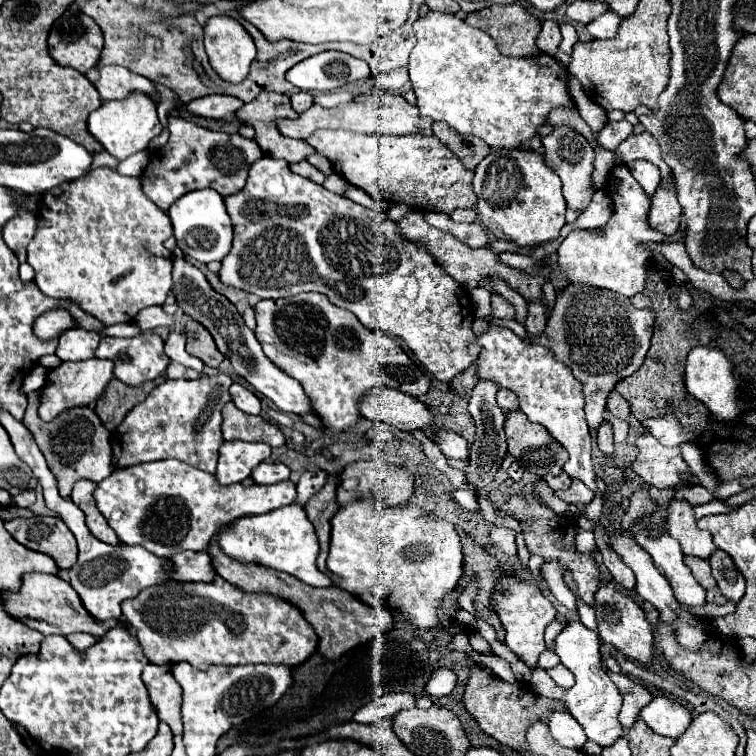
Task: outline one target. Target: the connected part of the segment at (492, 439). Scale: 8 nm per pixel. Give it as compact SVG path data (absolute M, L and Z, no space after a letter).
M479 380L477 386L473 388L473 392L471 392L469 412L471 412L471 416L473 416L473 420L475 420L477 436L475 436L475 442L473 442L473 446L471 446L469 460L467 460L467 466L465 466L465 478L467 478L467 482L451 492L453 500L455 500L463 510L471 512L473 516L479 512L477 496L479 496L479 494L483 492L483 488L493 480L497 468L501 466L501 462L503 462L503 458L505 458L505 454L507 454L507 442L505 442L505 432L503 432L505 414L503 414L503 410L497 406L495 394L497 394L495 384L485 382L485 380Z

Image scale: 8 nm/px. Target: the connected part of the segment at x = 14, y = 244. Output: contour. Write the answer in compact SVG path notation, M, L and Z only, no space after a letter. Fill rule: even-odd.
M19 212L3 228L3 240L15 252L19 262L25 262L25 256L27 256L25 248L35 236L35 228L37 228L37 216L29 212Z

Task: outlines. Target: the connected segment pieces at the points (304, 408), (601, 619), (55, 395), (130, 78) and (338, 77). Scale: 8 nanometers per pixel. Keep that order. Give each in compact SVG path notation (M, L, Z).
M175 246L173 250L173 294L177 298L177 306L191 318L195 318L199 324L203 324L209 334L213 336L219 352L231 360L233 370L243 376L259 394L267 396L269 400L275 402L275 406L281 412L291 412L291 414L303 414L303 412L311 412L313 416L317 416L311 398L303 392L303 388L299 386L299 382L295 378L289 378L283 370L279 370L263 352L259 340L255 338L253 330L249 330L241 318L241 314L237 312L237 308L221 294L217 294L207 278L203 276L203 272L199 268L195 268L193 264L183 260L183 252Z
M603 582L599 592L595 594L595 612L597 612L597 632L599 638L607 644L613 644L617 650L621 650L625 656L641 662L643 666L651 664L653 660L653 626L647 622L645 612L637 602L633 602L629 596L621 594L613 582Z
M91 358L91 360L81 360L81 362L61 362L57 368L49 368L47 386L39 388L41 420L51 422L59 414L63 414L67 408L75 408L79 404L87 404L93 408L95 402L105 392L111 378L113 378L113 364L111 364L111 360L101 360L101 358Z
M103 66L99 70L99 78L95 82L97 92L105 100L123 100L131 92L143 92L153 98L155 104L159 104L161 96L155 90L155 84L143 76L137 76L129 72L123 66Z
M321 52L287 70L285 78L299 90L335 92L349 82L367 78L369 66L343 52Z

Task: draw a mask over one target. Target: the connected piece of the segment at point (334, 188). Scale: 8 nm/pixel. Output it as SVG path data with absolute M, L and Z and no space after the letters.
M331 174L325 182L323 182L323 186L327 188L327 190L331 190L331 192L343 195L343 192L346 192L349 188L350 184L341 176L337 176L337 174Z

